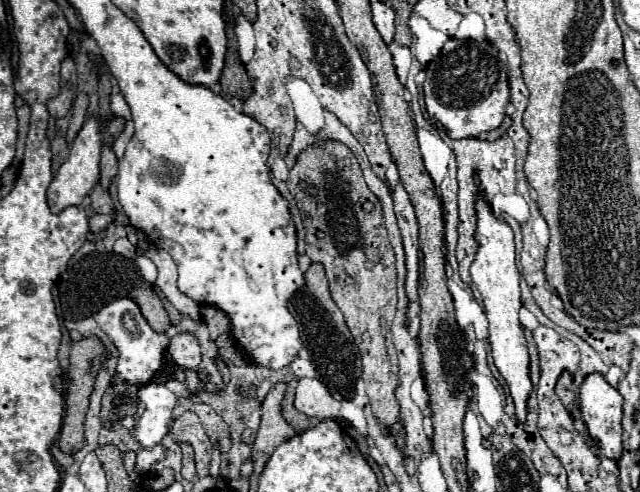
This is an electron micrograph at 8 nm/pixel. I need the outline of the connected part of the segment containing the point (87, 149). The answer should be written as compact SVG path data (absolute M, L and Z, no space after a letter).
M89 117L85 121L83 129L77 133L67 161L59 167L55 179L51 181L51 185L47 189L47 203L51 207L51 213L61 213L63 209L67 209L71 205L81 205L81 201L89 195L89 191L99 181L99 153L101 153L99 123L93 117Z

